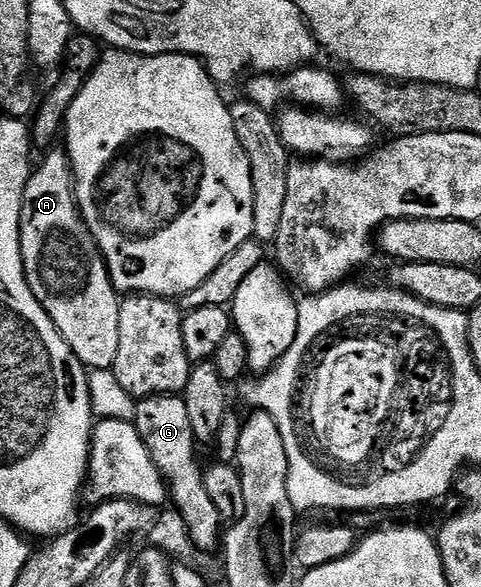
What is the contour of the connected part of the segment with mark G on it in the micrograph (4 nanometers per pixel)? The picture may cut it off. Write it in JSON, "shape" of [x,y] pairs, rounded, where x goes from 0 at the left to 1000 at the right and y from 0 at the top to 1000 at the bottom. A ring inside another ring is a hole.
{"shape":[[[318,671],[293,680],[279,693],[277,722],[308,763],[308,775],[343,814],[351,853],[383,886],[397,925],[428,944],[441,942],[451,930],[455,935],[466,917],[466,884],[449,859],[441,859],[432,831],[424,831],[424,801],[418,792],[412,796],[416,760],[403,750],[383,681],[368,671]]]}

